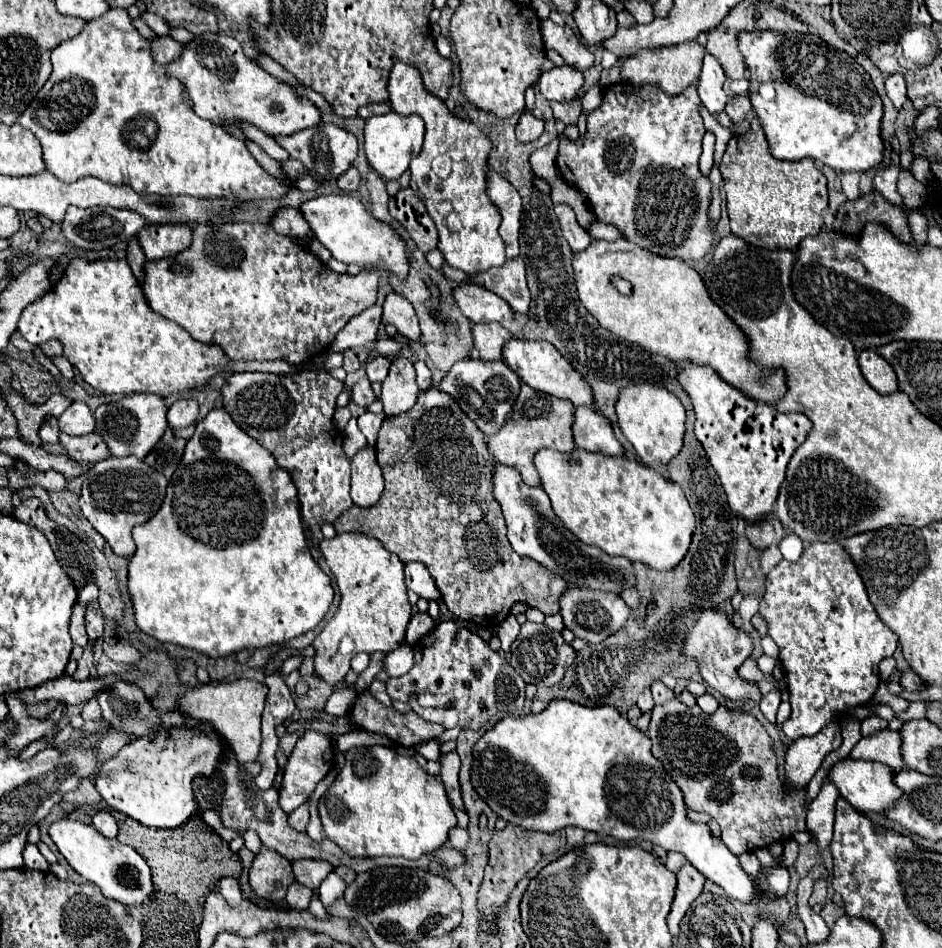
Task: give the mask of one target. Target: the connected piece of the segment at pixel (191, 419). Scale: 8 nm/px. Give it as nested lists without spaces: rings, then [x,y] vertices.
[[[191,398],[191,400],[177,400],[169,412],[167,412],[167,420],[169,420],[169,426],[173,430],[181,430],[181,428],[187,428],[191,424],[197,422],[197,402]]]

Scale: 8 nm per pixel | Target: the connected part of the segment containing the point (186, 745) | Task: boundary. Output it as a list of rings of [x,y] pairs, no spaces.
[[[179,728],[169,732],[169,736],[161,734],[157,740],[137,738],[129,746],[123,746],[115,758],[103,764],[95,778],[97,792],[113,810],[151,828],[177,828],[187,822],[195,812],[191,780],[195,776],[211,776],[221,758],[221,744],[215,734]]]

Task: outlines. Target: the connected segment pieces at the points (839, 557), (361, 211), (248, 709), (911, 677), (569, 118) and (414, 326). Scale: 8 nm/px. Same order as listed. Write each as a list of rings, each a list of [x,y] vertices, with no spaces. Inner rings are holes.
[[[815,542],[811,544],[797,562],[787,562],[787,560],[781,560],[769,574],[767,574],[767,582],[765,582],[765,594],[761,598],[761,604],[759,604],[759,614],[767,620],[767,626],[769,626],[769,636],[775,640],[775,644],[779,646],[779,662],[783,666],[783,680],[787,684],[787,690],[789,690],[789,702],[791,702],[791,716],[783,722],[783,732],[789,740],[797,740],[801,736],[815,736],[819,730],[823,730],[825,726],[829,726],[831,722],[837,722],[839,720],[839,712],[845,714],[847,710],[851,708],[857,708],[857,706],[863,706],[867,704],[873,694],[877,692],[877,686],[879,686],[879,662],[883,658],[889,658],[893,656],[893,652],[897,650],[897,634],[891,632],[877,616],[873,604],[869,602],[869,596],[867,596],[867,590],[855,570],[855,564],[851,564],[851,558],[847,556],[847,552],[843,550],[843,546],[839,542]]]
[[[349,194],[341,196],[317,196],[301,202],[299,212],[309,224],[313,238],[319,240],[335,260],[345,264],[357,264],[359,268],[377,268],[379,272],[393,272],[397,276],[407,276],[407,252],[401,236],[387,224],[375,220],[359,198]]]
[[[235,680],[229,684],[205,684],[193,690],[187,690],[179,698],[179,710],[195,720],[211,722],[231,744],[239,762],[257,760],[259,744],[261,744],[261,712],[265,704],[267,686],[255,680]]]
[[[913,670],[905,672],[903,678],[901,678],[901,686],[907,690],[907,692],[919,692],[925,688],[925,682],[919,678],[919,674],[915,674]]]
[[[579,100],[551,102],[551,108],[553,108],[555,120],[561,120],[565,124],[577,124],[577,120],[581,116],[581,102]]]
[[[389,292],[383,304],[383,324],[393,324],[401,336],[417,342],[421,338],[419,322],[413,306],[403,298],[403,294]]]

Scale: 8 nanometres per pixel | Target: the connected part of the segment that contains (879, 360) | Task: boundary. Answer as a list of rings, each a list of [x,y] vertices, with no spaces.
[[[863,350],[859,354],[859,368],[869,382],[871,388],[875,388],[879,394],[893,394],[897,392],[897,376],[889,362],[877,354],[875,350]]]

